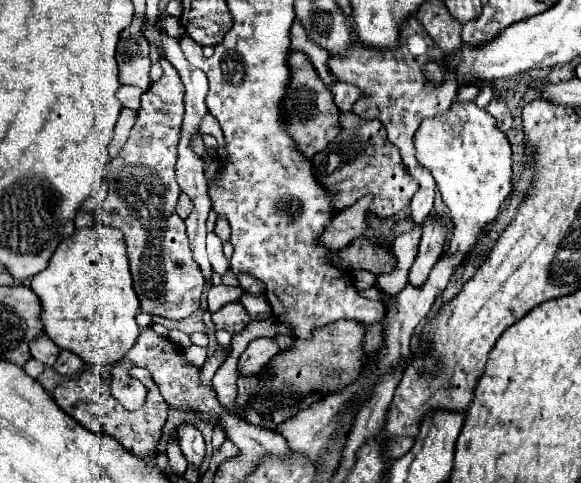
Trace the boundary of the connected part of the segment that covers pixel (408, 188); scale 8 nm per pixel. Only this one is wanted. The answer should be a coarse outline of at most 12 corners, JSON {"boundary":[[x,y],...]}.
{"boundary":[[340,112],[312,158],[348,208],[366,194],[394,216],[418,190],[380,120]]}

